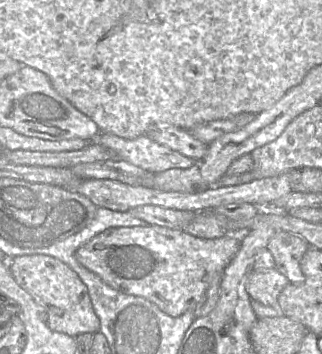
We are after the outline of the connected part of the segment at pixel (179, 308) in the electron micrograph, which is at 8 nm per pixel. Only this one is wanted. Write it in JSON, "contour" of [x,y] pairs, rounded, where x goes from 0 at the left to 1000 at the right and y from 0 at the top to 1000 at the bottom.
{"contour":[[[488,636],[342,644],[245,698],[236,734],[379,828],[444,839],[531,895],[606,870],[655,802],[677,791],[748,695],[748,669],[602,669],[568,650]]]}

